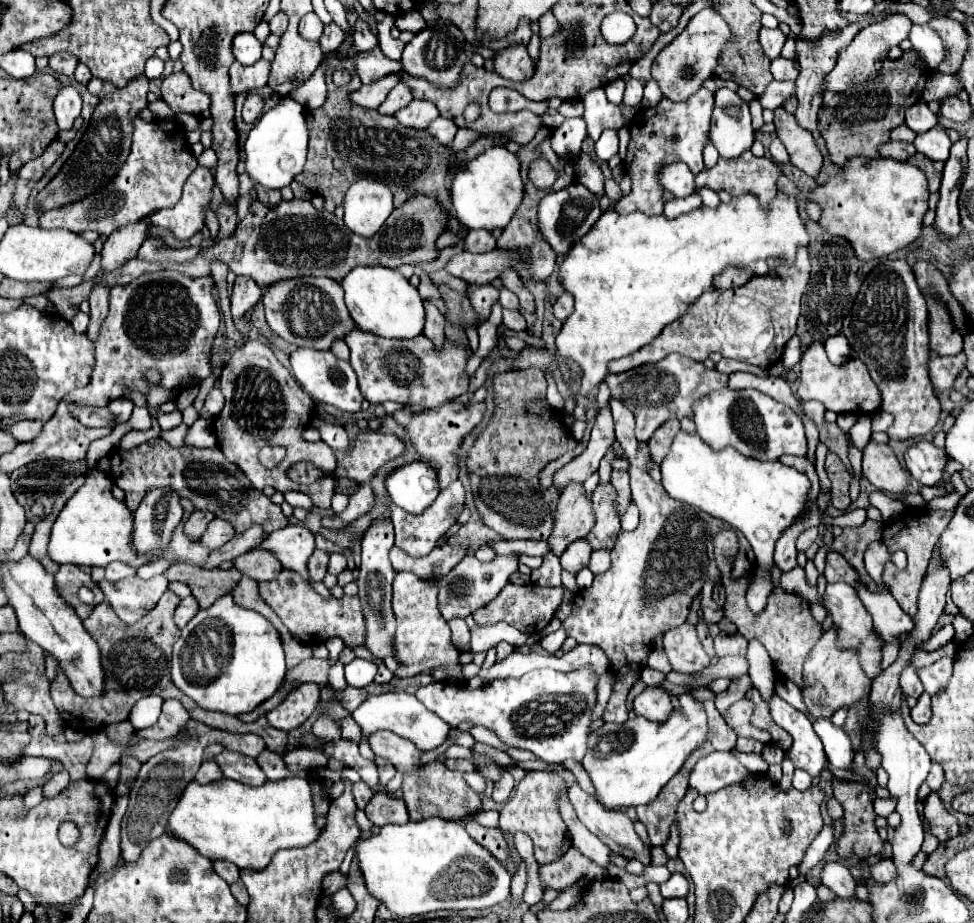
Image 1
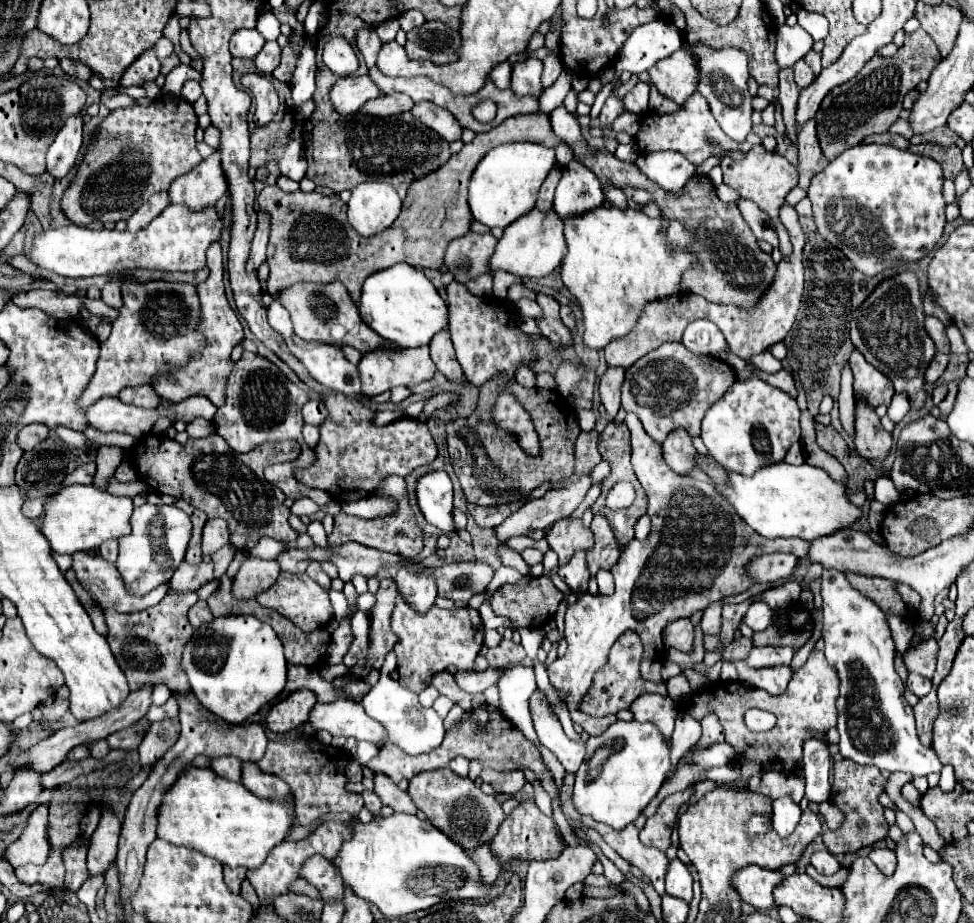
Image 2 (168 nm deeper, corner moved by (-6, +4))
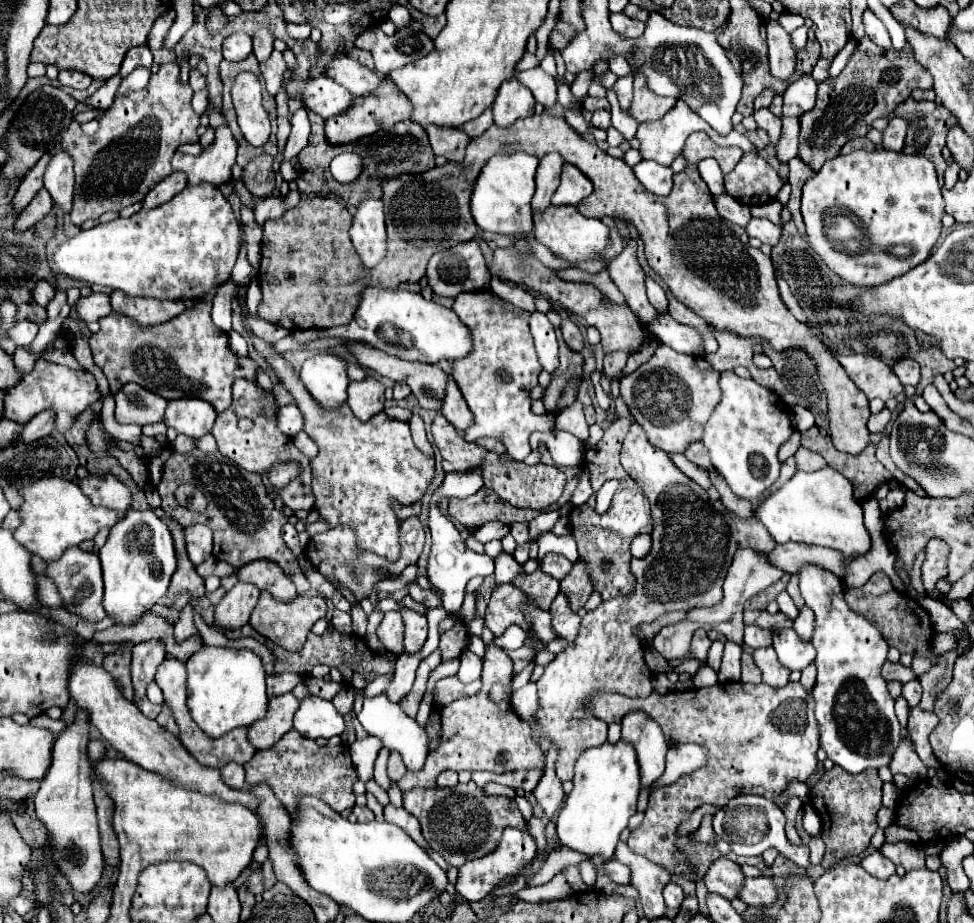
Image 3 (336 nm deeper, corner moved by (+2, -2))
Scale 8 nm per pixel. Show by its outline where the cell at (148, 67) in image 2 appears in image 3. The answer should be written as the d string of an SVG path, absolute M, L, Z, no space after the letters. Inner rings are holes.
M142 46L142 48L130 48L130 52L126 54L126 60L122 62L122 68L120 68L120 76L126 78L134 68L150 68L152 66L152 52L148 46Z

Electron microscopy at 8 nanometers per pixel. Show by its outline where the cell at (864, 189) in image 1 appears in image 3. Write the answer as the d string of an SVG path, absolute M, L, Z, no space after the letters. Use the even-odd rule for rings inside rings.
M854 150L846 156L826 160L822 170L804 184L802 216L810 246L828 264L828 268L854 286L872 288L906 274L910 268L922 264L922 260L930 256L942 232L944 198L934 164L928 158L890 150ZM898 244L910 246L912 254L896 256L894 248Z

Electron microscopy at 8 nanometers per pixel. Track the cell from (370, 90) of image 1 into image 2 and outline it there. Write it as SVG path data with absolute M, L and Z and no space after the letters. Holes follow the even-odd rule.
M354 76L354 78L342 78L338 80L330 90L330 100L338 114L348 116L360 110L368 100L382 96L378 86L374 86L374 80L370 76Z

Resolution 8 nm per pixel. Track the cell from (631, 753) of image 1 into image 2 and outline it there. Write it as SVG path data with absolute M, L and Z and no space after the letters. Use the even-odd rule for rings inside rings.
M616 720L600 736L590 736L584 744L586 756L580 770L576 772L574 784L576 810L616 830L622 830L650 804L672 770L672 742L670 738L664 738L652 722ZM596 752L598 762L594 760Z

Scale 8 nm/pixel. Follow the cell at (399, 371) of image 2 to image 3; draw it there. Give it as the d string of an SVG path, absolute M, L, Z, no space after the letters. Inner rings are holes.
M368 376L364 382L350 382L348 406L358 420L370 420L374 414L384 410L384 386L372 376Z

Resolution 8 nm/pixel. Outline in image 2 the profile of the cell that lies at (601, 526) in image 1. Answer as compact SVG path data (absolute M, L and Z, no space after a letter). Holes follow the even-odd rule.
M594 514L590 530L594 534L594 546L588 550L586 560L588 560L590 574L596 576L596 572L600 568L604 568L604 570L612 568L612 564L620 556L620 544L618 544L618 540L610 528L608 518L602 514Z

